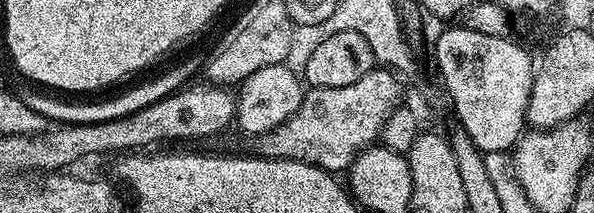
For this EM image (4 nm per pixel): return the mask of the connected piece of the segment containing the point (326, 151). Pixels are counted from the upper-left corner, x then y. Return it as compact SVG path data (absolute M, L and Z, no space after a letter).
M374 68L346 88L309 89L290 120L255 139L255 153L261 158L298 160L329 172L347 171L356 155L379 139L390 112L401 105L399 80L391 69Z

